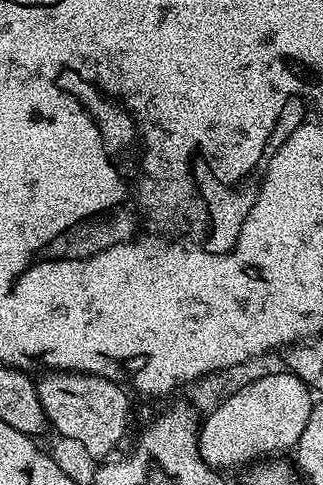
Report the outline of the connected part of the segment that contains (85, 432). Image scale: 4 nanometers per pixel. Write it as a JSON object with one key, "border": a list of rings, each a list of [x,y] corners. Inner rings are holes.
{"border":[[[52,370],[47,374],[48,376],[39,377],[36,380],[36,390],[38,392],[38,402],[42,402],[42,410],[46,410],[46,418],[48,419],[49,425],[54,429],[57,428],[58,431],[61,432],[62,435],[65,436],[68,440],[73,440],[74,443],[77,444],[78,447],[81,448],[82,451],[85,452],[88,456],[104,456],[100,458],[108,458],[113,455],[112,452],[116,447],[119,446],[120,443],[124,440],[124,435],[128,432],[128,396],[123,392],[122,389],[119,388],[118,385],[115,384],[115,379],[109,378],[104,374],[93,374],[91,372],[74,372],[71,370]]]}

